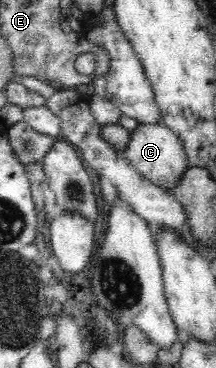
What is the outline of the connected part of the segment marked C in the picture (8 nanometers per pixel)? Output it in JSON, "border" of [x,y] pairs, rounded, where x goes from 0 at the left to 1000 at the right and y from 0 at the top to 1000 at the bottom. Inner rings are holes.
{"border":[[[648,337],[602,356],[602,383],[579,408],[593,443],[713,503],[764,519],[806,522],[833,481],[875,446],[843,380],[778,345],[722,337]]]}

